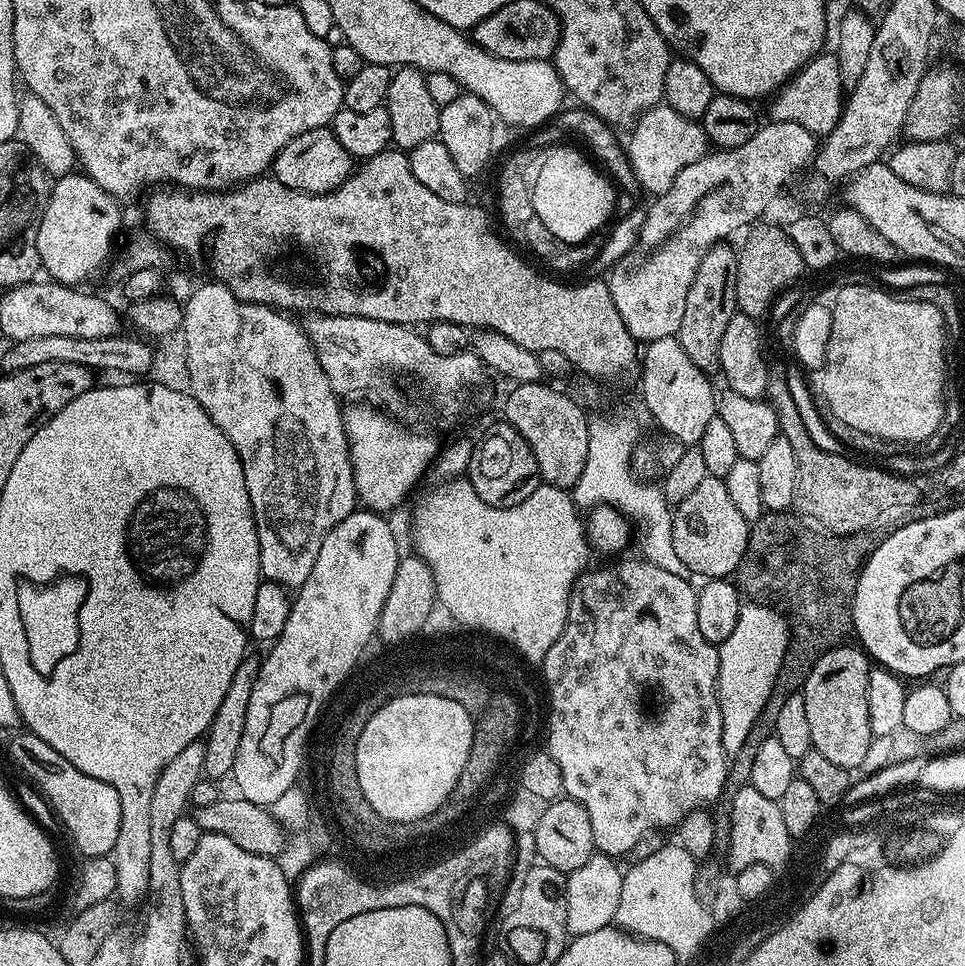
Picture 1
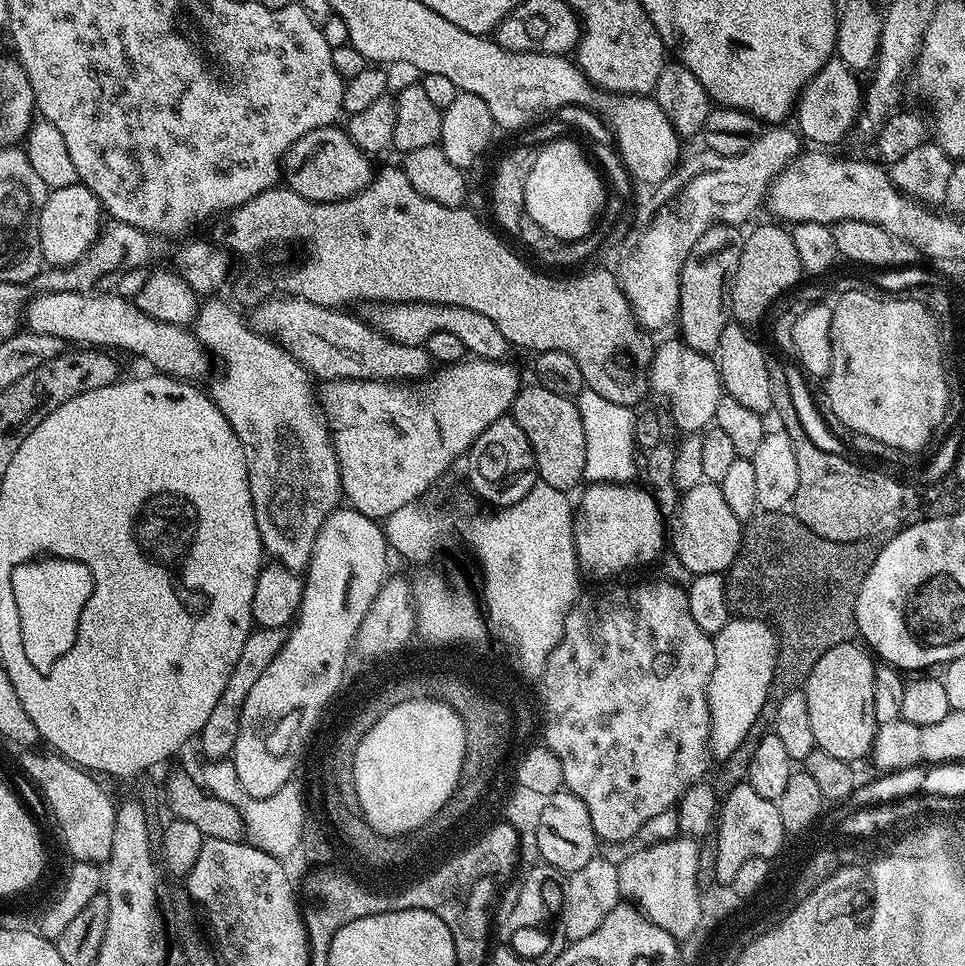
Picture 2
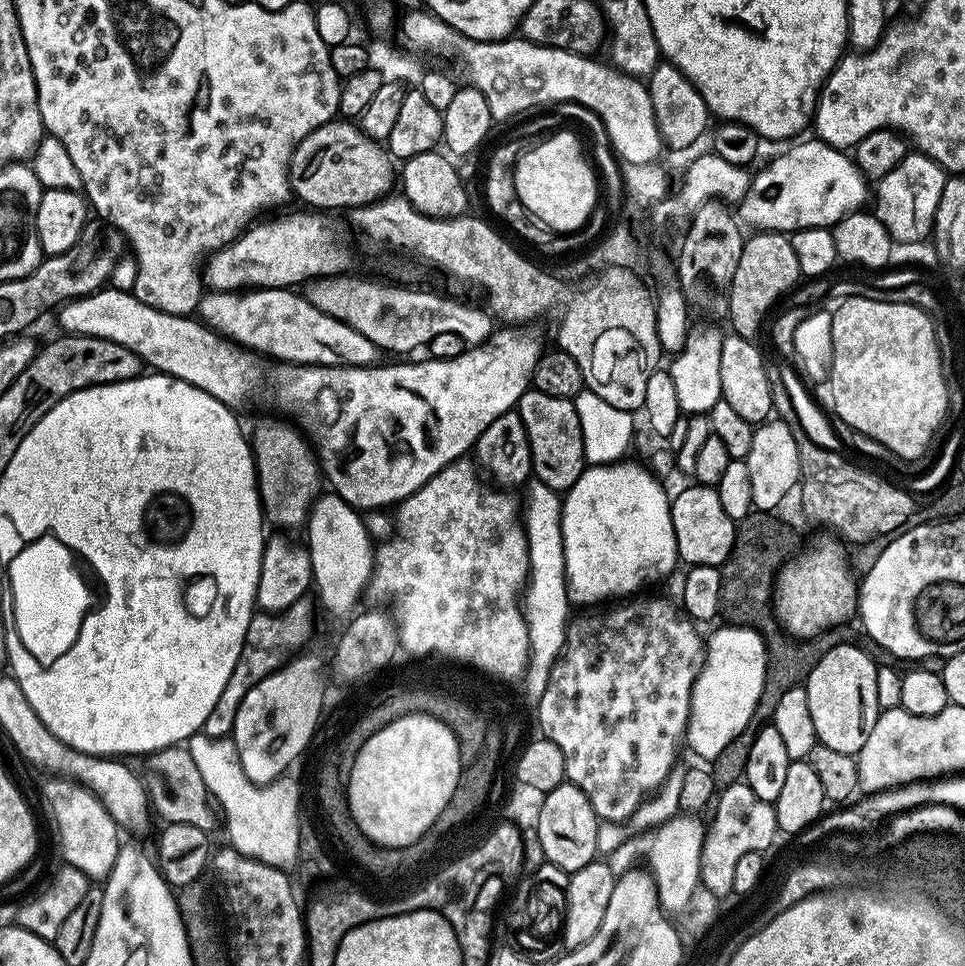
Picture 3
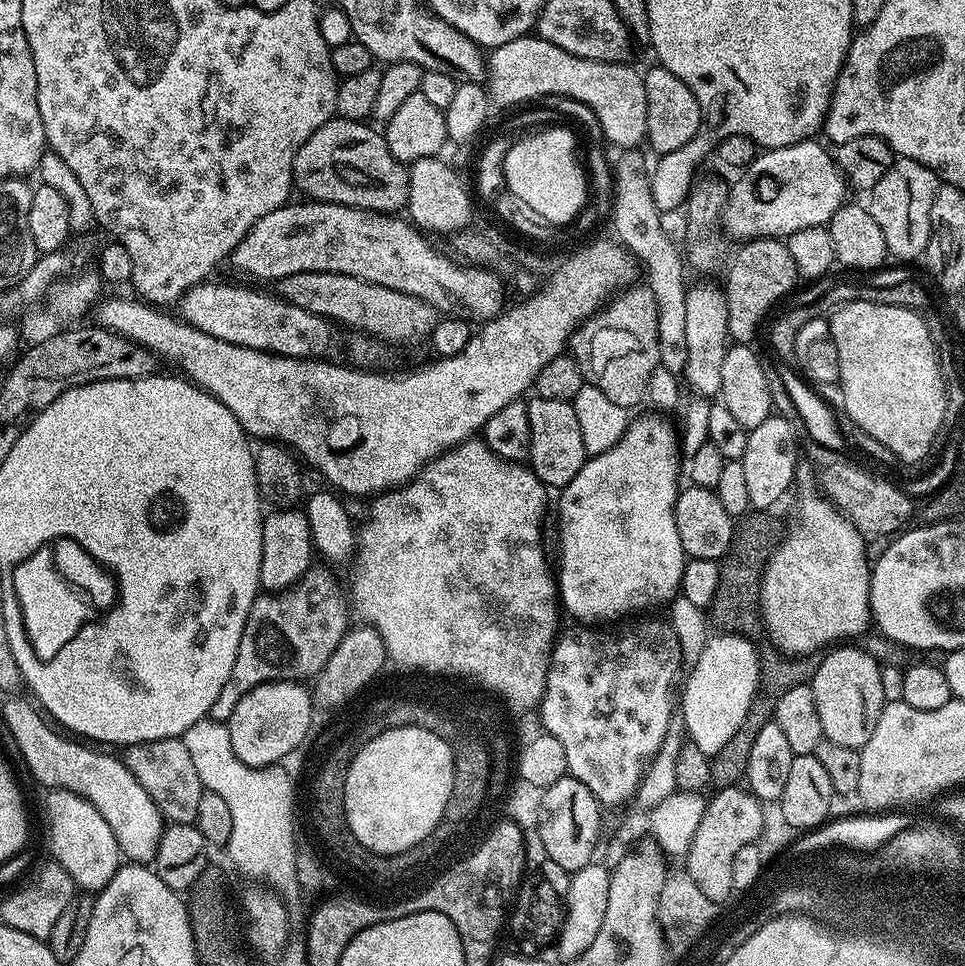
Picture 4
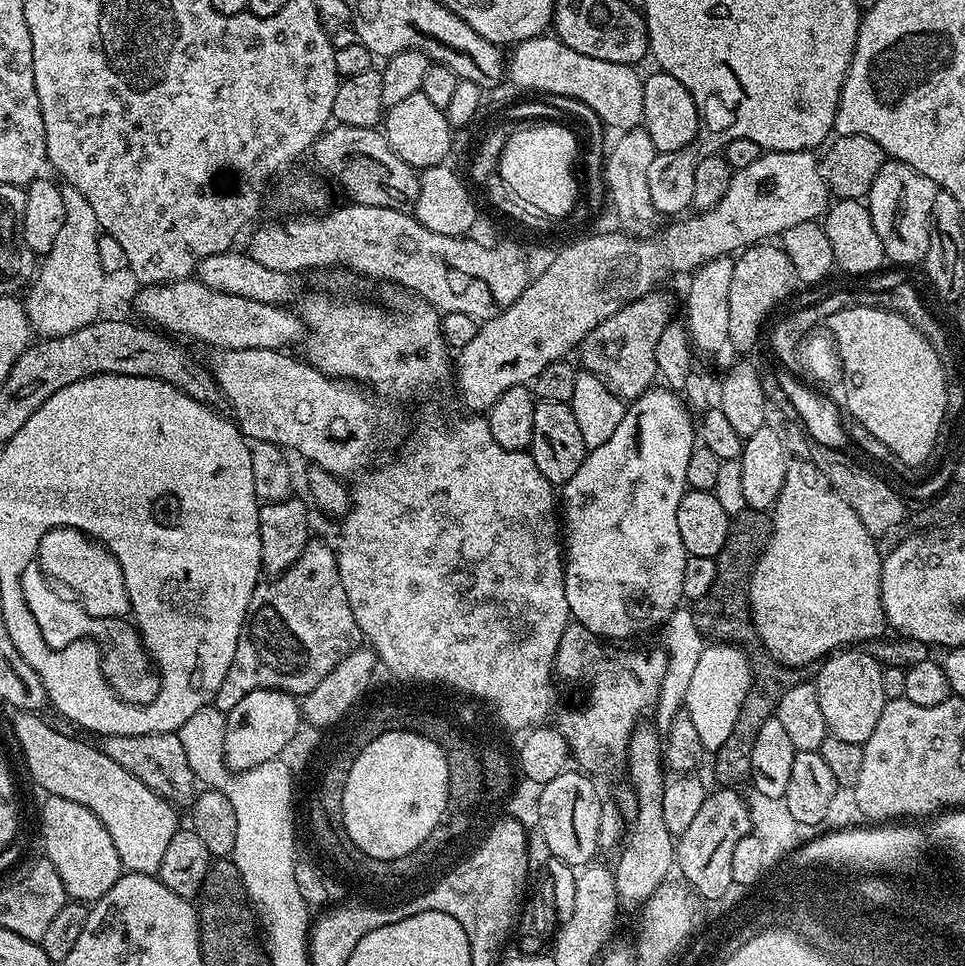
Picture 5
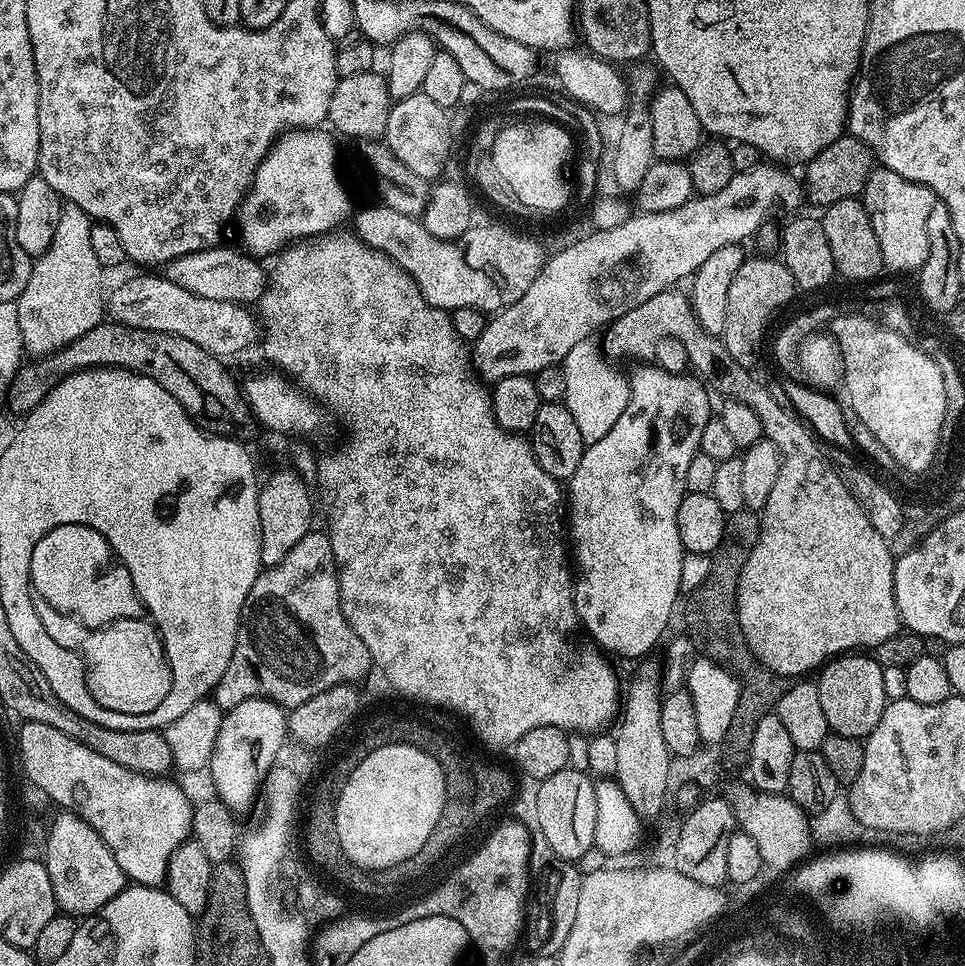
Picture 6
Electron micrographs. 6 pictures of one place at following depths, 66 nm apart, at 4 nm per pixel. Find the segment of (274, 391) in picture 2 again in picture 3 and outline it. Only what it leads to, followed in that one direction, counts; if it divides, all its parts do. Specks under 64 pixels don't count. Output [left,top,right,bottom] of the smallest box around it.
[250,419,322,529]

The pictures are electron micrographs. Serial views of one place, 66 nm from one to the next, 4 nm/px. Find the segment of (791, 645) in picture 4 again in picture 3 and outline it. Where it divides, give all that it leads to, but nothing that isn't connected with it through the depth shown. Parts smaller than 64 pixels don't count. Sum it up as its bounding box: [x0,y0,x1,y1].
[774,535,858,638]

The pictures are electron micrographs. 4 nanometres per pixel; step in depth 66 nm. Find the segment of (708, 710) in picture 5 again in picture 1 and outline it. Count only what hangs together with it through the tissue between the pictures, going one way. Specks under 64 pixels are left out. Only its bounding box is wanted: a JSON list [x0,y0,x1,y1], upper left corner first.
[716,602,789,758]

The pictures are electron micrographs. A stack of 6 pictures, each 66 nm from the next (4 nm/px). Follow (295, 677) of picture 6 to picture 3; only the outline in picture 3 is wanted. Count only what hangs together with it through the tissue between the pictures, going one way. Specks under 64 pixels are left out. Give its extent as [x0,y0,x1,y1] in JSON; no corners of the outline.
[202,598,318,740]

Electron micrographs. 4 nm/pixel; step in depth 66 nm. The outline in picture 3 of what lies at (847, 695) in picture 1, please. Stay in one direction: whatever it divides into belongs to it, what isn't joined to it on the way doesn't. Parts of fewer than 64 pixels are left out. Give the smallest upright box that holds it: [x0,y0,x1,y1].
[803,642,882,756]

